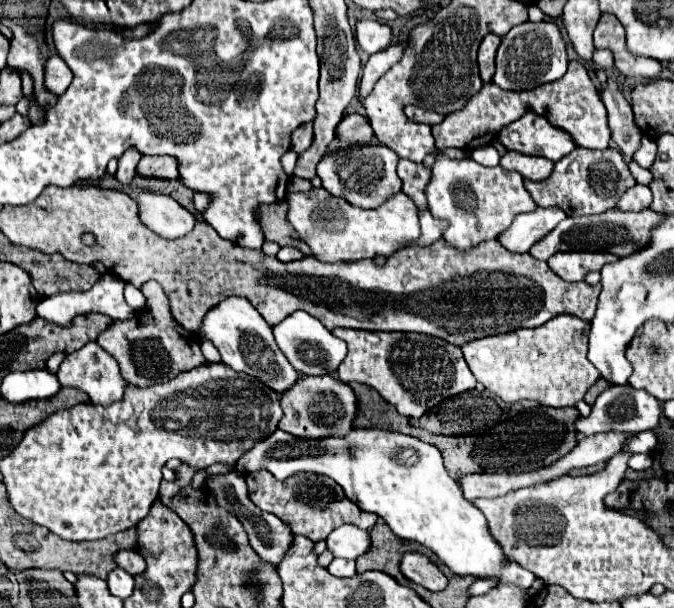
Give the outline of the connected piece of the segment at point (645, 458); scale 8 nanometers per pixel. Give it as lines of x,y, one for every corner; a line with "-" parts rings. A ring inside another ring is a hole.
648,453
634,454
628,462
628,466
636,471
645,471
652,465
653,459

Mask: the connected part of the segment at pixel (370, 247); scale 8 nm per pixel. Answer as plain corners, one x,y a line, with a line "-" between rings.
313,188
309,192
287,194
289,222
299,232
301,240
309,244
313,256
321,262
359,262
375,256
391,256
405,244
419,238
417,206
403,192
389,198
385,204
373,210
361,210
343,198
331,196
325,188

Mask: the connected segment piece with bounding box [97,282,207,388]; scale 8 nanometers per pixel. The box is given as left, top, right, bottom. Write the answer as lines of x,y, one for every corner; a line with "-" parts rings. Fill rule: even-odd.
147,282
141,288
141,292
149,300
151,312
137,316
135,322
131,322
131,324
115,322
97,338
97,344
119,362
121,376
131,386
147,388
147,386
153,386
159,382
167,382
181,372
187,372
187,370
197,368
201,364
207,364
207,360
199,348
199,336
185,330
173,318
165,290
157,282

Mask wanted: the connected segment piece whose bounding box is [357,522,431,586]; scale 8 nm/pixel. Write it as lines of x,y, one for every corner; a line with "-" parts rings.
375,524
375,528
371,530
371,544
373,548
357,558
357,572
365,572
365,570
381,570
389,576
393,576
399,584
405,586
405,576
401,576
399,572
399,560
405,552
421,552
427,554
431,558
431,552
427,548
421,548
421,544
413,544
413,542
405,542
397,536
393,536
393,532
389,532
387,524

